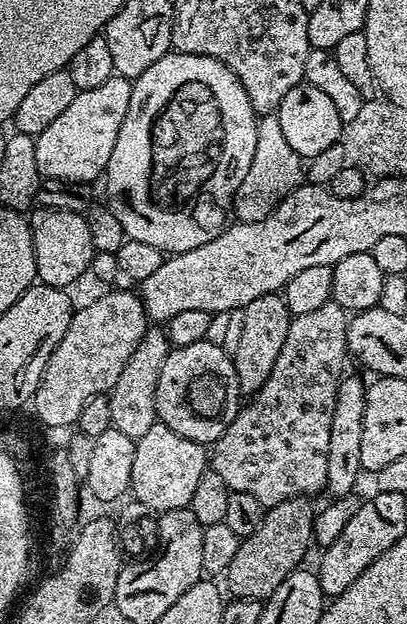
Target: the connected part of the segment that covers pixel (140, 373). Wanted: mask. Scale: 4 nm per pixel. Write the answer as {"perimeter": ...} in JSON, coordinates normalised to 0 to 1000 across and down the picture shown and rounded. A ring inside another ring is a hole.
{"perimeter":[[[366,524],[349,537],[339,556],[329,556],[329,569],[319,569],[319,575],[310,575],[310,588],[300,588],[300,601],[290,601],[290,614],[280,614],[265,636],[275,686],[300,691],[300,697],[319,697],[329,704],[342,704],[349,697],[359,697],[359,691],[369,691],[373,681],[386,679],[383,622],[388,620],[388,595],[398,595],[398,582],[408,582],[408,569],[415,563],[410,532],[393,524]]]}

